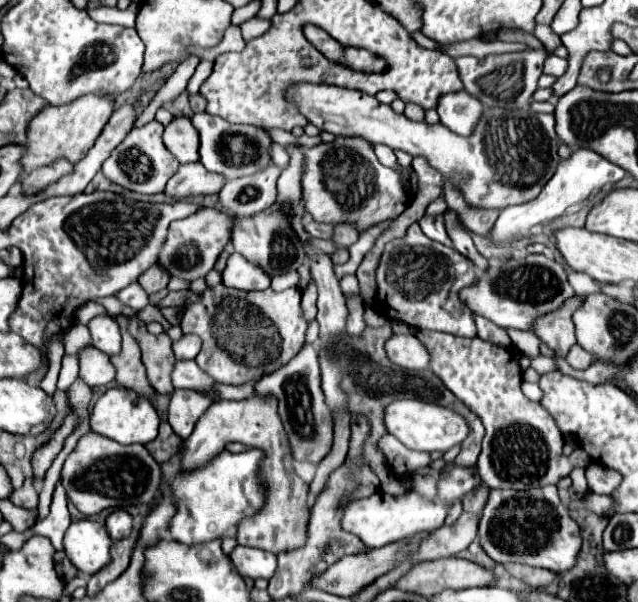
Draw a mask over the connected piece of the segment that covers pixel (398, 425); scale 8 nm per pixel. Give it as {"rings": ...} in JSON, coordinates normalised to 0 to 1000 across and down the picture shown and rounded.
{"rings":[[[657,663],[616,666],[603,679],[603,706],[607,706],[607,716],[616,719],[635,743],[654,746],[654,749],[669,749],[669,752],[676,752],[676,749],[697,752],[707,743],[723,739],[738,716],[732,696],[726,689],[719,689],[716,683],[685,673],[685,669],[657,666]]]}

